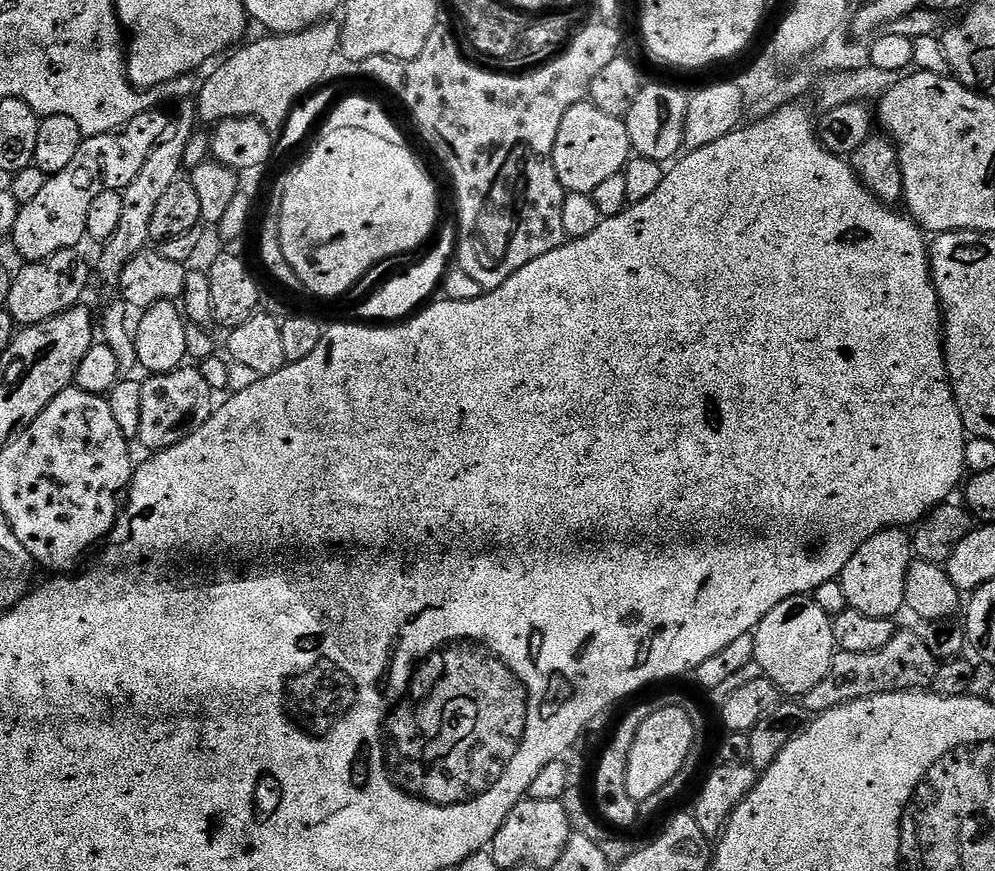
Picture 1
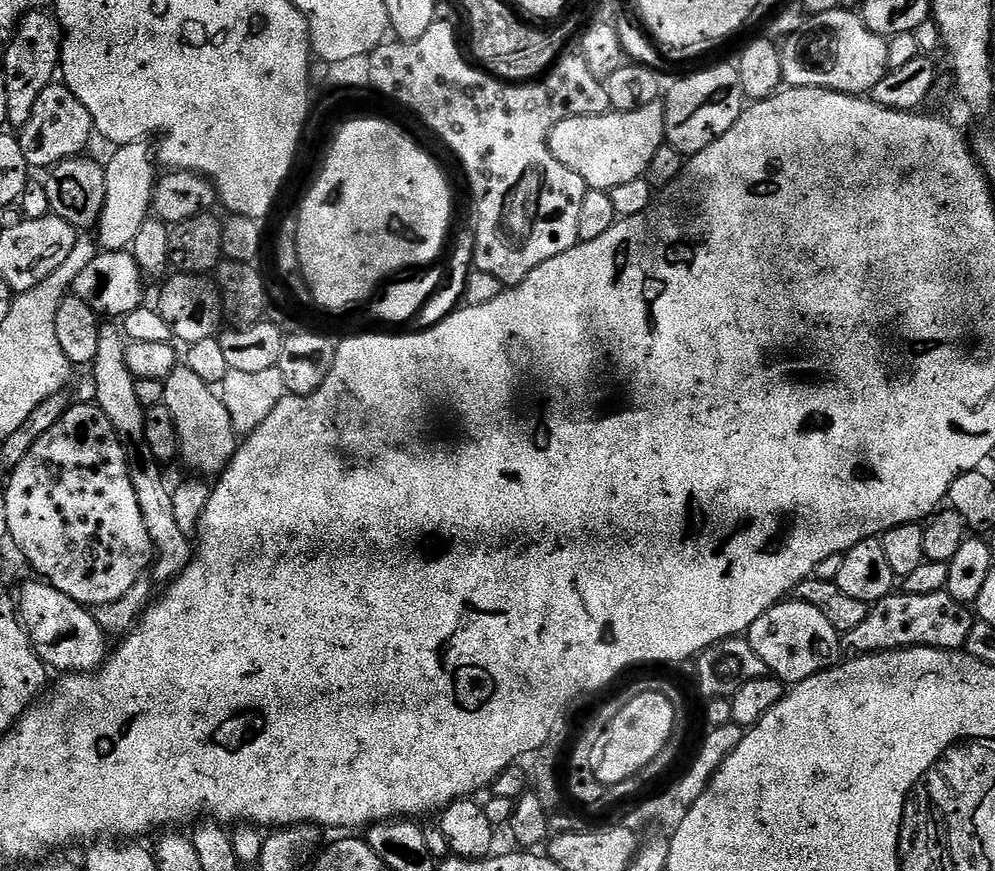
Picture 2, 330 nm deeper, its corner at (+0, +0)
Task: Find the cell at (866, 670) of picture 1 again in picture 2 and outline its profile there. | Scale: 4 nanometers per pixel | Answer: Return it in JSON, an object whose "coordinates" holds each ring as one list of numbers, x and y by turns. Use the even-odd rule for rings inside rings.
{"coordinates":[[900,590,871,605,865,620,841,635,840,650,848,658,899,648,945,648,954,652,963,649,973,623,973,609,958,603,946,590,934,594,910,594]]}

